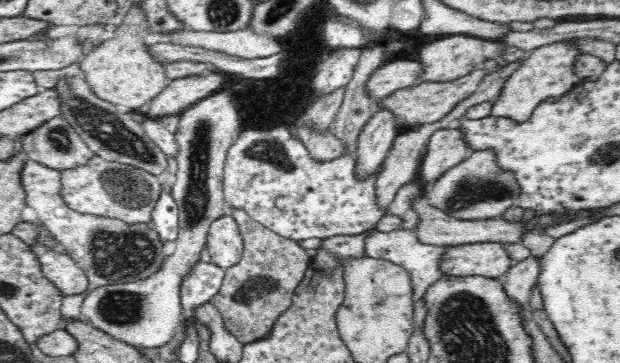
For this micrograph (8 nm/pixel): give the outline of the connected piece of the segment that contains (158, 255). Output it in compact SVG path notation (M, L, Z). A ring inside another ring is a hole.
M27 159L21 171L21 183L25 190L25 203L32 207L41 223L50 235L57 239L59 245L79 264L88 279L88 289L93 291L103 285L131 283L149 277L163 265L166 255L163 242L156 228L151 229L147 223L129 224L121 219L83 214L73 210L61 198L61 171L41 166Z

